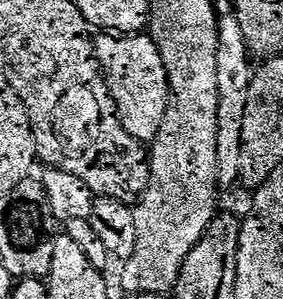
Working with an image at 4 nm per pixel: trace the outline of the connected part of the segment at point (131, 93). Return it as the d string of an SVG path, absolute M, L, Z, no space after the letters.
M104 31L100 38L94 41L94 56L100 72L104 75L104 82L108 93L116 105L116 113L124 113L121 119L122 127L126 127L128 134L141 143L148 143L155 138L160 130L160 120L164 117L166 102L170 96L168 91L168 73L164 69L162 57L156 42L148 35L117 35L112 31Z

